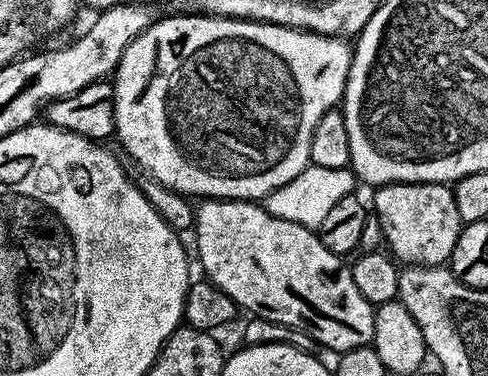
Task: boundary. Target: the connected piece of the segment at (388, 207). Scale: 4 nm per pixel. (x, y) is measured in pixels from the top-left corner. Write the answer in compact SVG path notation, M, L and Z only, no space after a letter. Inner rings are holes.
M388 183L386 187L376 188L372 194L371 211L375 223L377 219L389 242L388 250L402 264L439 267L452 260L455 241L459 241L463 224L459 209L455 209L455 197L450 184Z

